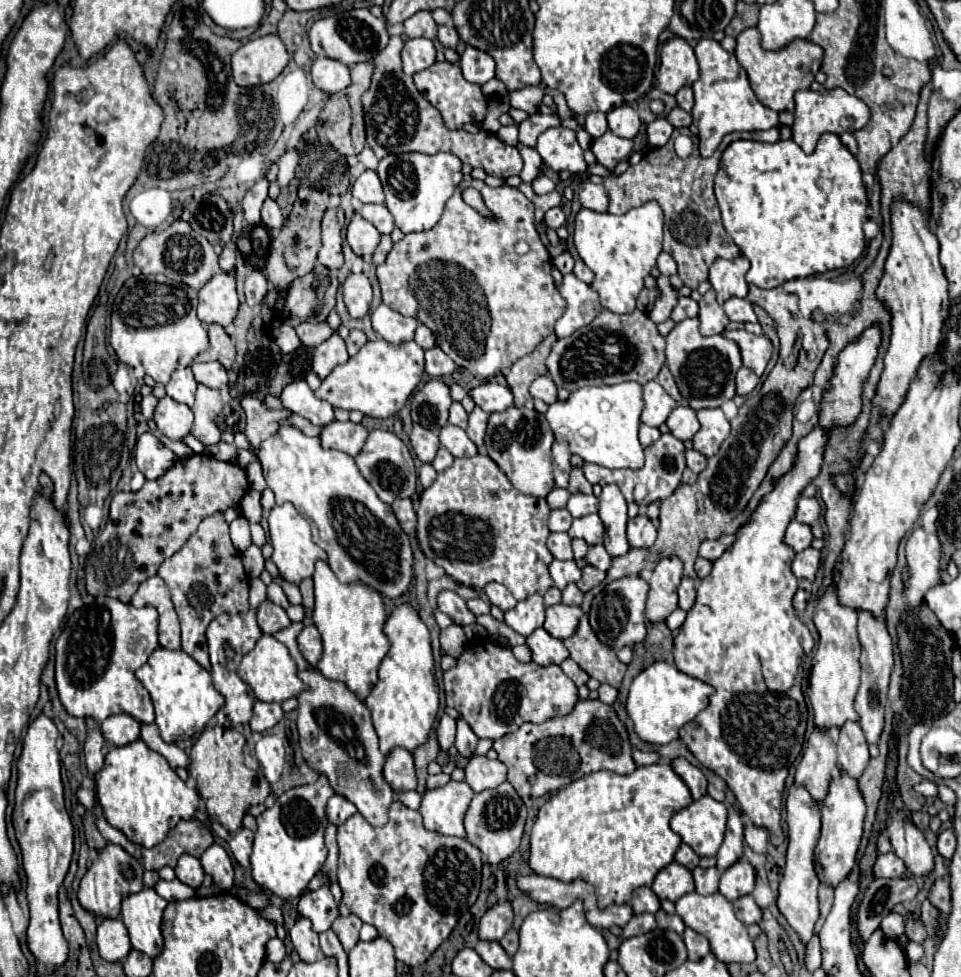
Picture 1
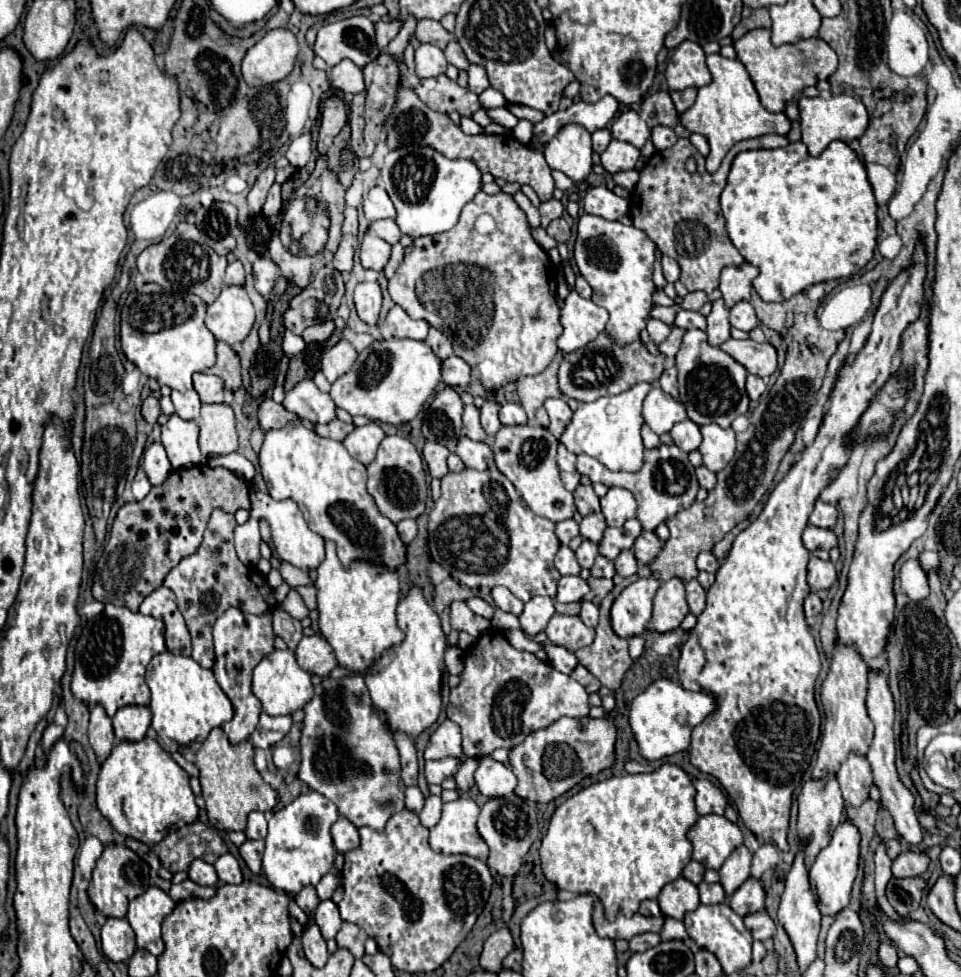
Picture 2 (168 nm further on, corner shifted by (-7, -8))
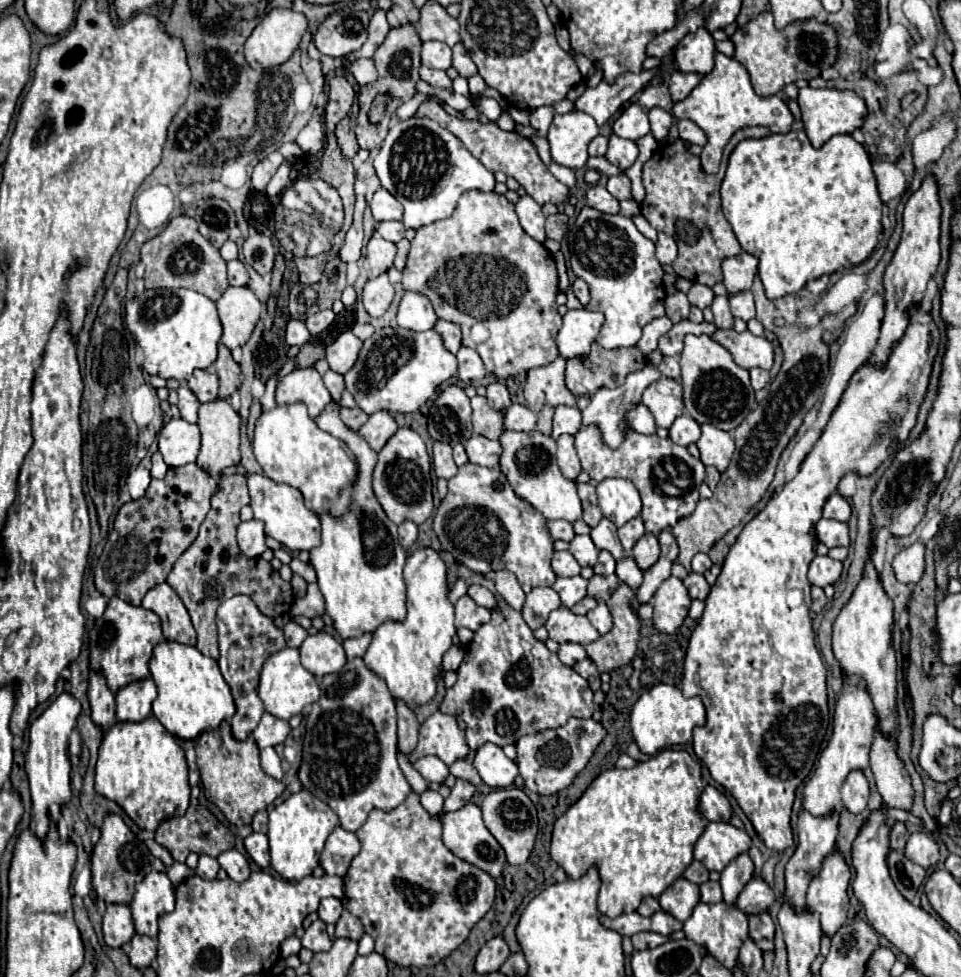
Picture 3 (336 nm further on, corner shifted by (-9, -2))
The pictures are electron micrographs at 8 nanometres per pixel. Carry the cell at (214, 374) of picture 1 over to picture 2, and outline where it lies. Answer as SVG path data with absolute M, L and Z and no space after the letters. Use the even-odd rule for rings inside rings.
M205 372L193 374L193 388L197 390L203 404L223 402L223 394L225 394L223 380L213 374L205 374Z

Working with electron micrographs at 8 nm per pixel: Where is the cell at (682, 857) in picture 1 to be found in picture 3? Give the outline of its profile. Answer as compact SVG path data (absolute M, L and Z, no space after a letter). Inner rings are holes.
M693 860L693 862L689 864L689 868L685 870L683 876L685 876L687 880L695 882L695 884L703 884L703 882L709 880L709 870L707 870L699 860Z

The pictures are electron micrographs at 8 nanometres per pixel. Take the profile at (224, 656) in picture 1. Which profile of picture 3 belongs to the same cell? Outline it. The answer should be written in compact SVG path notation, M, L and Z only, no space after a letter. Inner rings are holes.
M243 594L225 600L216 612L215 622L220 652L217 662L223 672L225 682L231 688L231 694L233 694L233 700L237 706L235 716L228 722L233 730L233 736L237 740L245 740L253 732L253 728L257 728L261 714L265 712L265 708L257 696L257 682L259 682L261 666L269 658L269 654L285 648L285 638L283 638L283 632L275 628L273 620L269 616L261 614L257 610L257 606L253 604L253 600Z

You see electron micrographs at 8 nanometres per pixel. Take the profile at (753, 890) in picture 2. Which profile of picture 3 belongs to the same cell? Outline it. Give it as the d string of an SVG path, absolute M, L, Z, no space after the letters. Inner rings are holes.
M753 876L747 882L747 886L741 890L735 904L745 914L759 914L769 910L773 902L775 902L775 896L773 896L773 890L767 886L767 882L761 876Z

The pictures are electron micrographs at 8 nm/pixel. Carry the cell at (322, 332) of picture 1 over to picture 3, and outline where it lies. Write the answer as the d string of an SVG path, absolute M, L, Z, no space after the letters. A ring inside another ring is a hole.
M323 310L323 312L317 312L317 314L309 316L309 318L305 320L305 324L307 324L309 332L311 332L313 336L317 336L317 334L321 334L323 330L327 330L327 328L333 324L333 318L335 318L333 310Z

